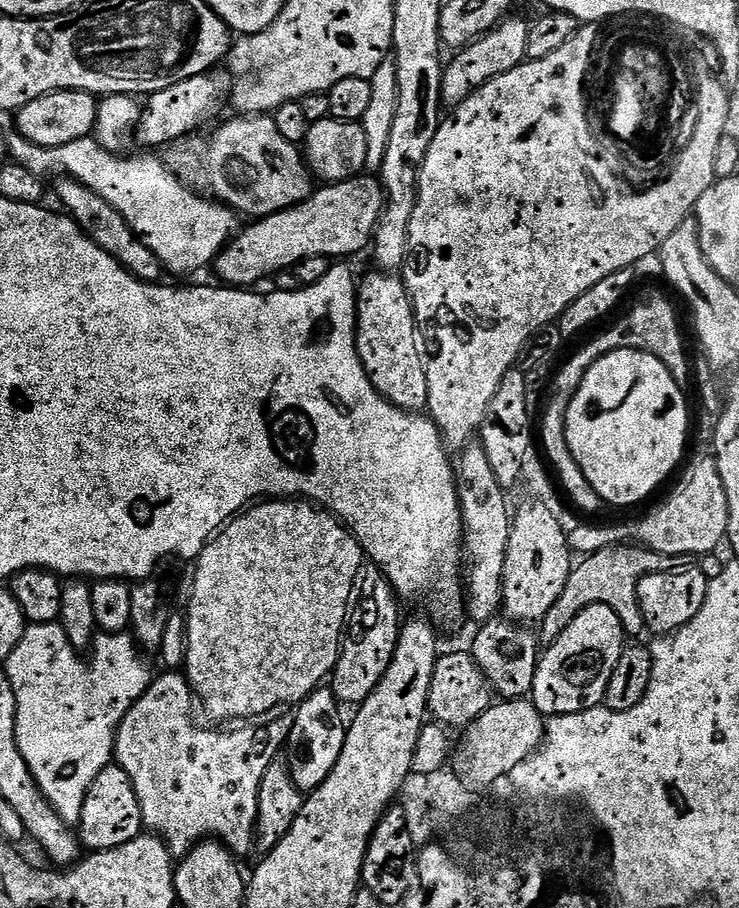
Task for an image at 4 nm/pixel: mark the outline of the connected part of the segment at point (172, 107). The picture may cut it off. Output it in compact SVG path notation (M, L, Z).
M220 70L203 72L194 78L186 78L182 82L174 82L174 86L170 86L166 90L158 90L151 93L147 97L146 103L143 105L140 113L140 120L136 123L136 131L134 140L137 145L142 144L146 150L160 150L163 144L175 145L177 142L183 141L185 138L191 137L198 128L202 127L216 111L224 104L224 99L229 99L230 93L233 91L234 84L227 73L222 74Z

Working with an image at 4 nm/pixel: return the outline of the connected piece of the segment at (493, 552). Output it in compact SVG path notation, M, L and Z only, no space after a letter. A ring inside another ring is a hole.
M472 442L463 449L464 457L460 460L455 473L456 496L460 500L460 517L464 523L463 551L466 553L466 612L476 619L477 625L497 619L504 599L502 598L502 566L506 566L506 550L510 542L513 513L508 512L506 489L494 478L494 469L490 466L490 458L486 458L486 450L479 442Z

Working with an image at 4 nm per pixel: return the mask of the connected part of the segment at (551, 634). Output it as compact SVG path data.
M621 544L608 546L594 554L581 559L567 579L566 587L559 595L558 601L547 611L538 626L537 636L543 649L550 647L558 640L558 635L570 626L588 605L606 605L618 614L622 622L625 635L632 640L645 635L645 616L642 614L641 604L638 602L638 582L649 572L673 572L695 567L696 558L690 554L665 555L656 553L636 544Z

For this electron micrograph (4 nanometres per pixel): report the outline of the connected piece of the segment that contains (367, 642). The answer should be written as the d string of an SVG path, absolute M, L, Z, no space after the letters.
M365 566L356 579L354 599L348 609L346 631L340 645L340 657L332 669L332 692L344 704L358 706L382 682L390 662L394 658L396 643L400 641L402 615L392 583L375 566Z

